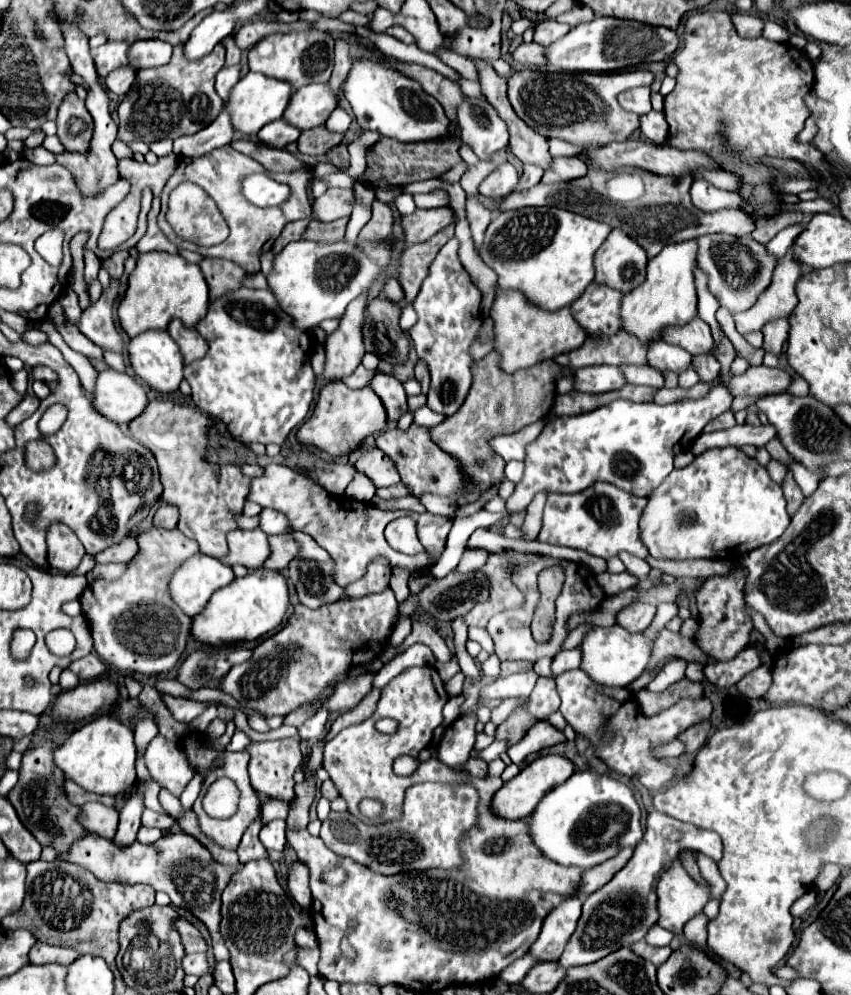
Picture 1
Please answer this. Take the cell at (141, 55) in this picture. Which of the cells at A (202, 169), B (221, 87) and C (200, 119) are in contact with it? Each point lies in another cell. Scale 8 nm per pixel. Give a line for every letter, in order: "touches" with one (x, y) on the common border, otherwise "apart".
A: apart
B: apart
C: touches (160, 65)

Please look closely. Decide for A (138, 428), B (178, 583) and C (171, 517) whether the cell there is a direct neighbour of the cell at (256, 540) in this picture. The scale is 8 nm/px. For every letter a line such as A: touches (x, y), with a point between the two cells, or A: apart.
A: touches (227, 542)
B: touches (225, 562)
C: apart

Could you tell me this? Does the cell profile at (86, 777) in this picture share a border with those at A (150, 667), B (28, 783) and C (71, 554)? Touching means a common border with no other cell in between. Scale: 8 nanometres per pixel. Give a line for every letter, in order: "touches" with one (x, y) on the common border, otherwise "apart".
A: apart
B: touches (56, 763)
C: apart

